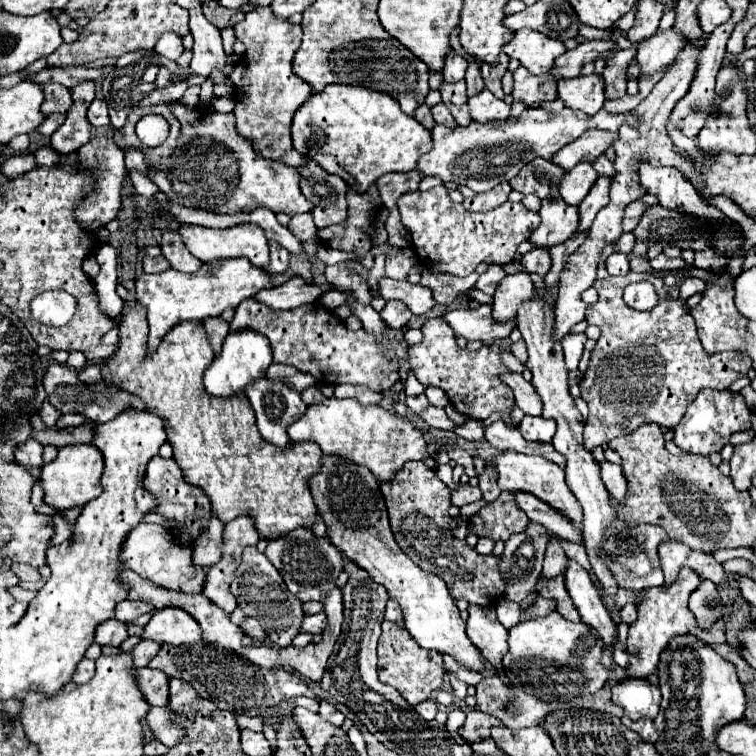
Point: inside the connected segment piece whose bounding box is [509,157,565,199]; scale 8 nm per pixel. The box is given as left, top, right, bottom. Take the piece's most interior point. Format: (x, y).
(534, 178)

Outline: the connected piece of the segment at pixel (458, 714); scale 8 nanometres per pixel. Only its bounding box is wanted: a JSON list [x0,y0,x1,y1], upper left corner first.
[445,707,465,733]

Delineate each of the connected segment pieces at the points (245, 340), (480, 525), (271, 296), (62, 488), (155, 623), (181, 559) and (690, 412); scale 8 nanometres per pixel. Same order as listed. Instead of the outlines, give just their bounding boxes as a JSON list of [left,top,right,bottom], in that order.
[[205,329,273,397],[469,491,527,541],[255,277,329,309],[39,445,103,511],[141,607,201,645],[121,523,209,593],[673,391,751,455]]

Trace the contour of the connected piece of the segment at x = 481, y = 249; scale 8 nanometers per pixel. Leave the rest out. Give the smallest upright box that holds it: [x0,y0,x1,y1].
[397,185,541,277]

